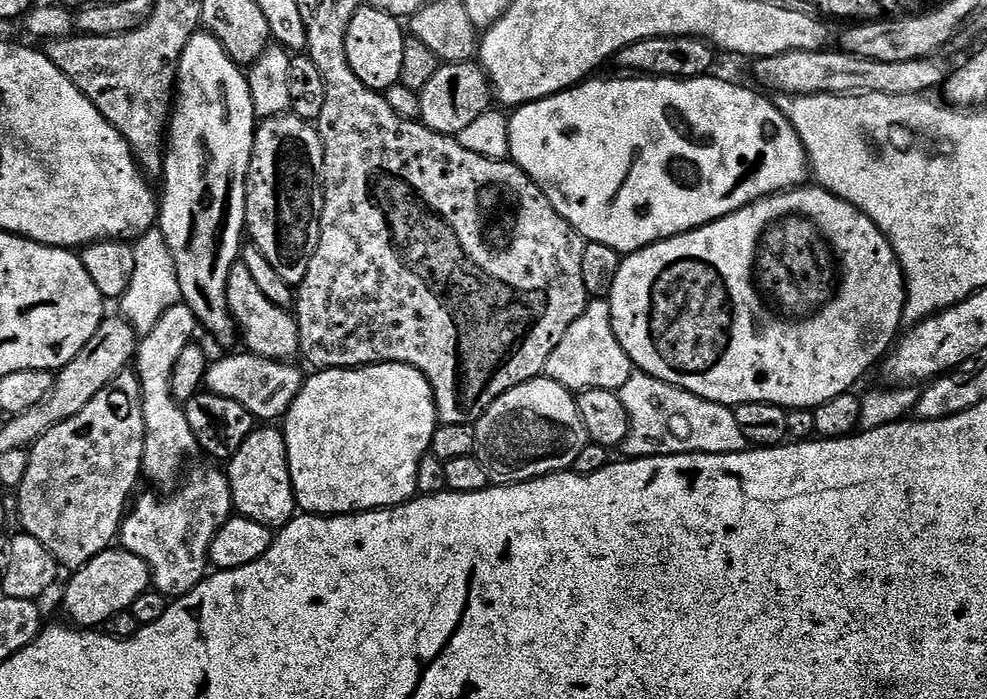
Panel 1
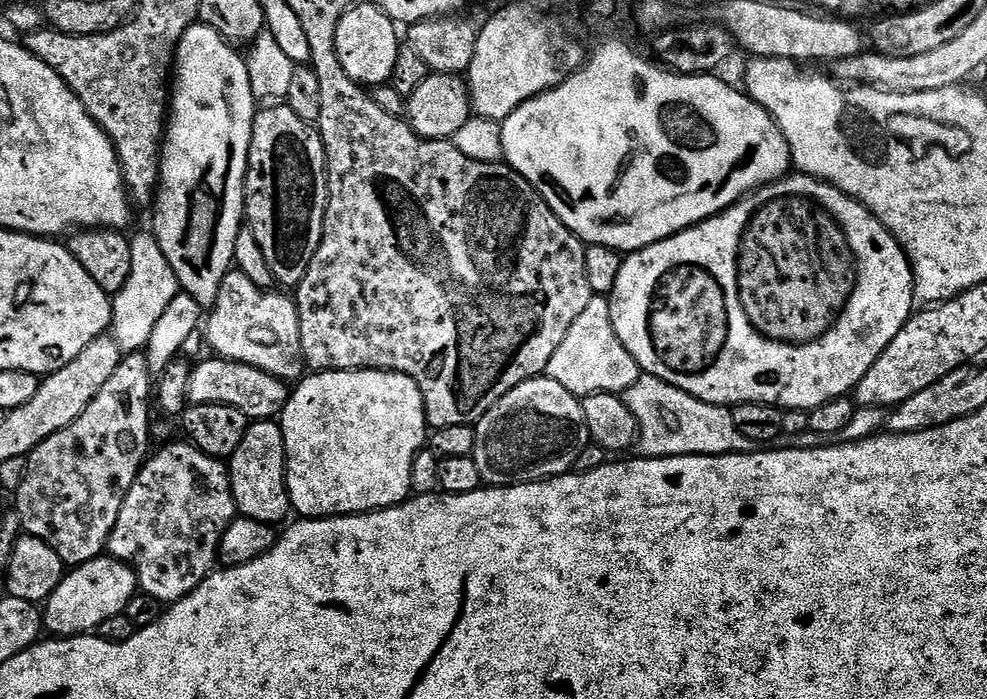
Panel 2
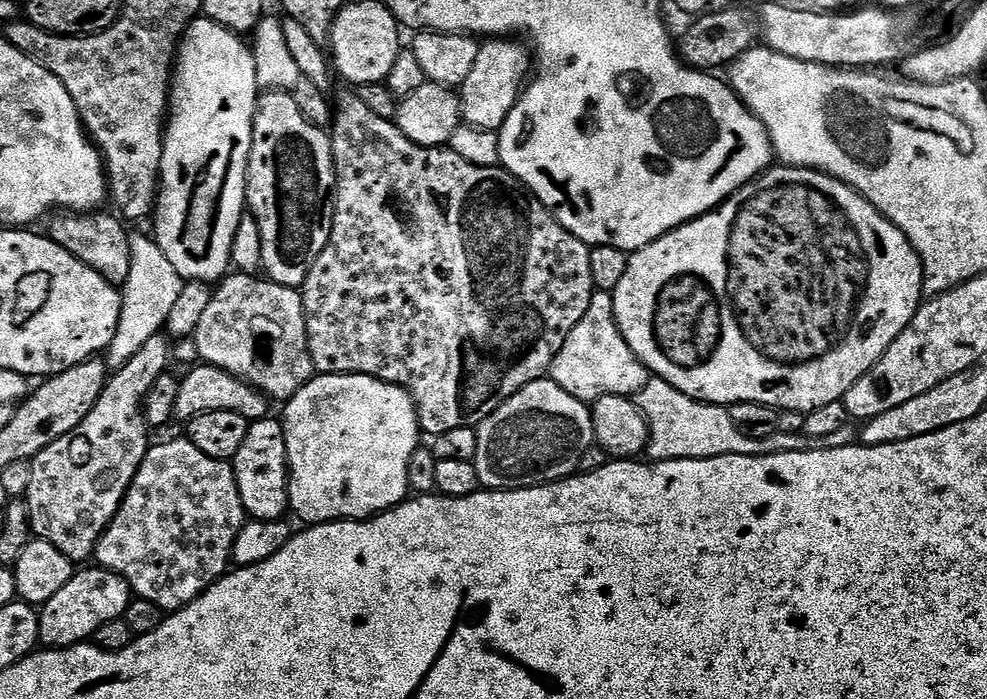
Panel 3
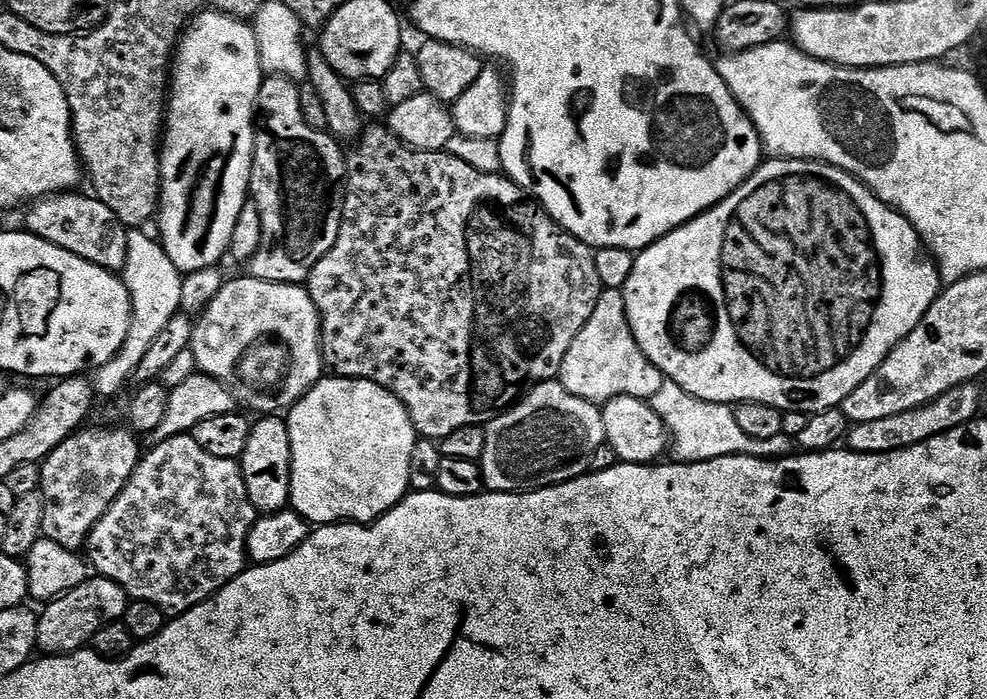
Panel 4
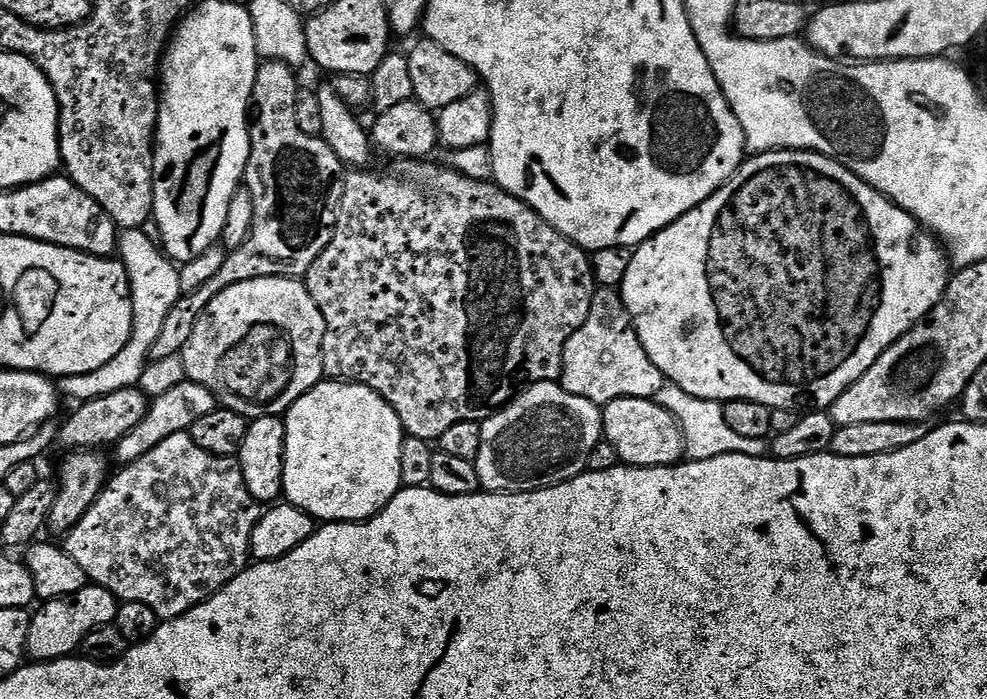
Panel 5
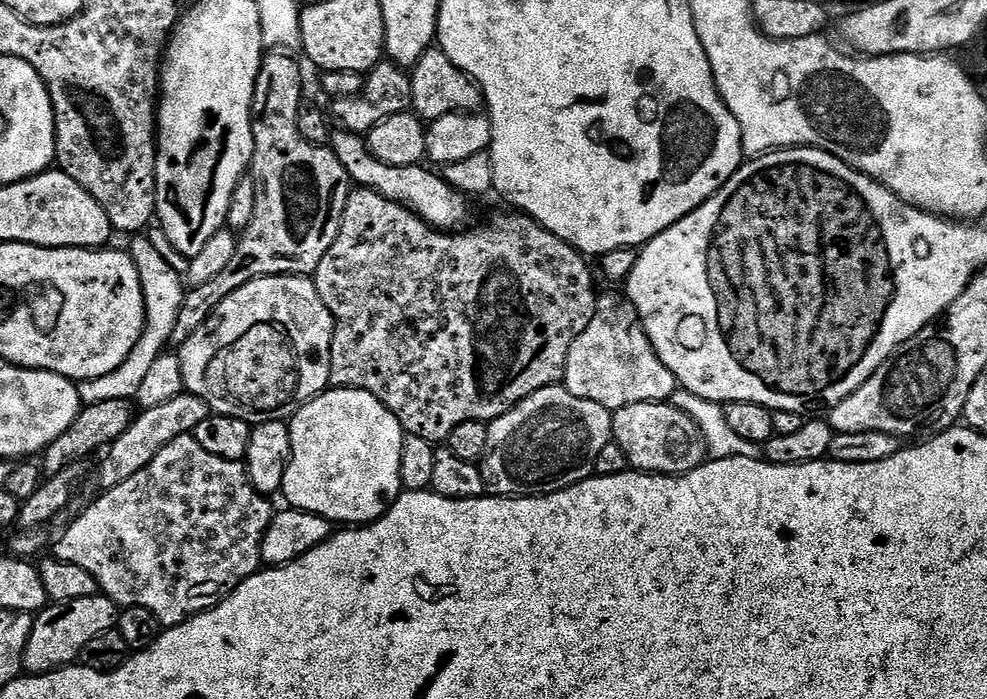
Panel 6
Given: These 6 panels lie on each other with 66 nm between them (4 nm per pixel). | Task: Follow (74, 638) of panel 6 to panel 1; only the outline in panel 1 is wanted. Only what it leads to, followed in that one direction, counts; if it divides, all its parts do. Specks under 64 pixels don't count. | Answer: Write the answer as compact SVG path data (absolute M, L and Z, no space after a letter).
M112 546L99 553L68 577L68 585L64 588L64 612L72 619L69 621L81 630L99 629L106 618L110 618L110 614L129 611L134 598L150 588L146 564L119 546Z

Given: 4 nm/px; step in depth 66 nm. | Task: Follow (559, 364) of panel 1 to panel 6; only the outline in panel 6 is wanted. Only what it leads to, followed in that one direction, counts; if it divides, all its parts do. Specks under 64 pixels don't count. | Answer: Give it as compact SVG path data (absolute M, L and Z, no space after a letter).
M612 292L605 296L604 293L597 295L596 309L586 330L576 336L568 351L562 384L570 394L574 394L574 398L598 402L598 406L609 410L625 408L631 404L668 402L678 391L674 374L670 374L670 370L666 370L666 366L658 358L632 305L623 295L615 296Z

